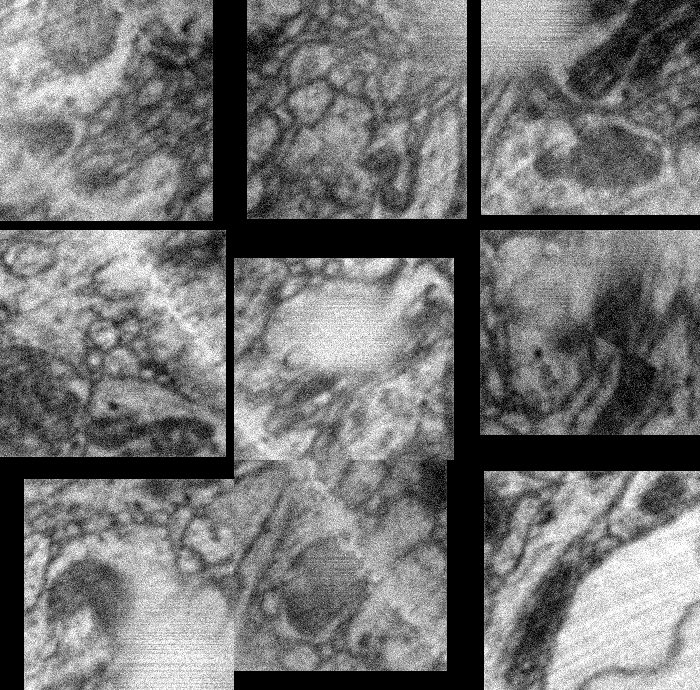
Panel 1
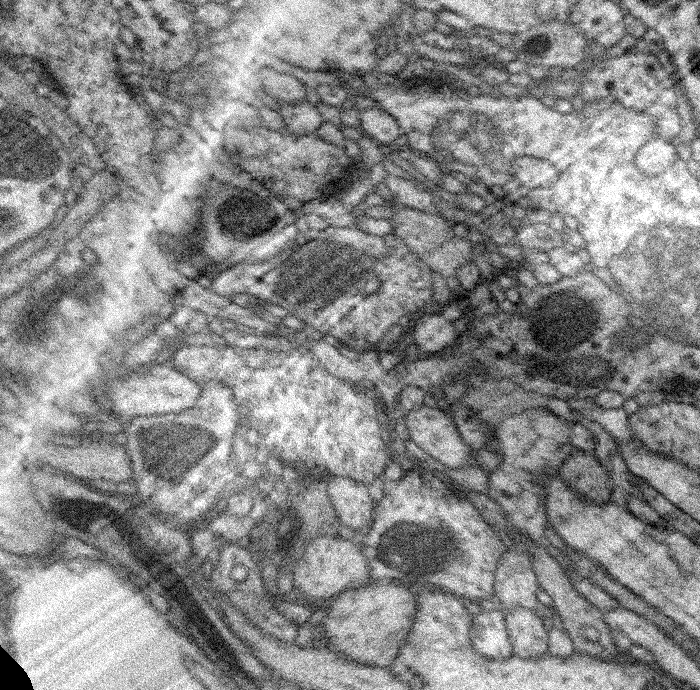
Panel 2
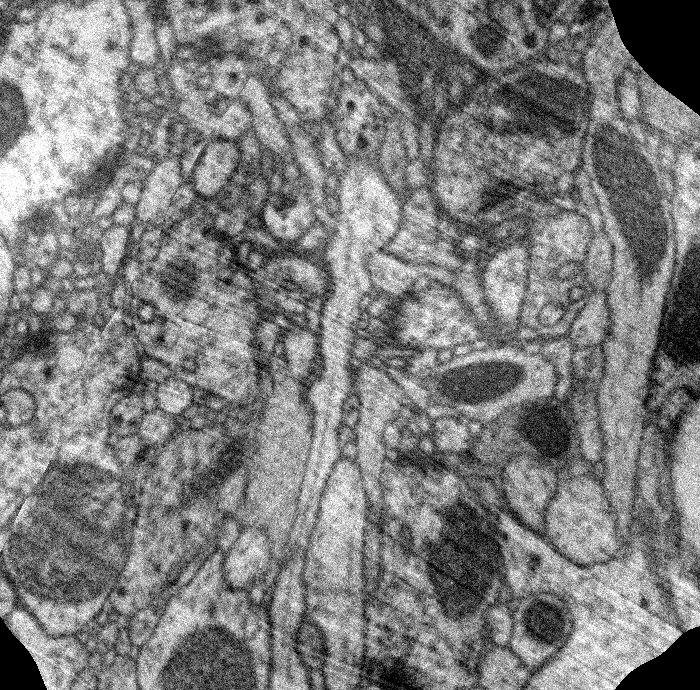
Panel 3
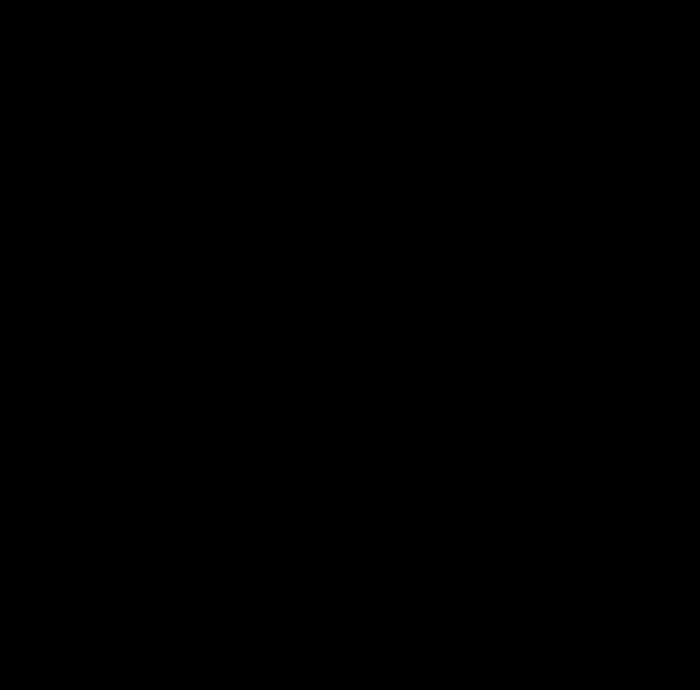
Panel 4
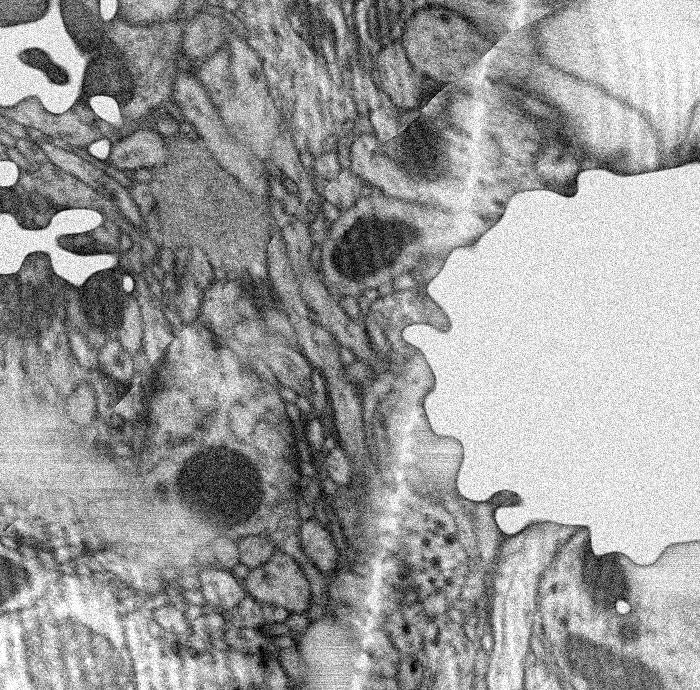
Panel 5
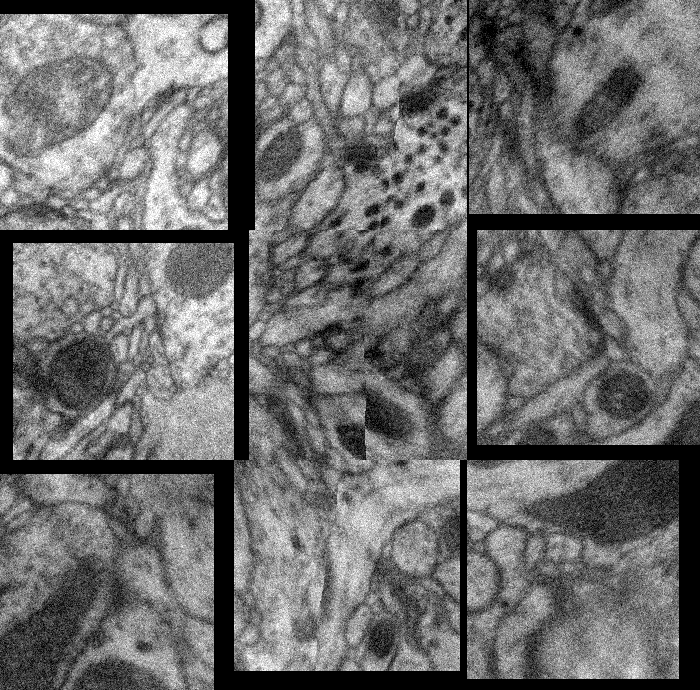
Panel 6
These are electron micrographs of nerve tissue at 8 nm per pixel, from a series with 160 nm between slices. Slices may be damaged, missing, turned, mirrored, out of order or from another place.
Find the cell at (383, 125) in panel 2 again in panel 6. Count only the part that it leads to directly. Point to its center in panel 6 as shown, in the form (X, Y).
(204, 156)

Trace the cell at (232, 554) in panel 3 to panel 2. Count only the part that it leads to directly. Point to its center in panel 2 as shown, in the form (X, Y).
(532, 443)

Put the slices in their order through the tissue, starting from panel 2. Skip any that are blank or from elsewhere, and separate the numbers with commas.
2, 1, 3, 5, 6

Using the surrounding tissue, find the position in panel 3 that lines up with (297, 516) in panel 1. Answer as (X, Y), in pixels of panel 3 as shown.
(394, 473)

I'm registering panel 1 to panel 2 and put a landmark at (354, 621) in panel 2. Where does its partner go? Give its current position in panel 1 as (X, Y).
(406, 574)

